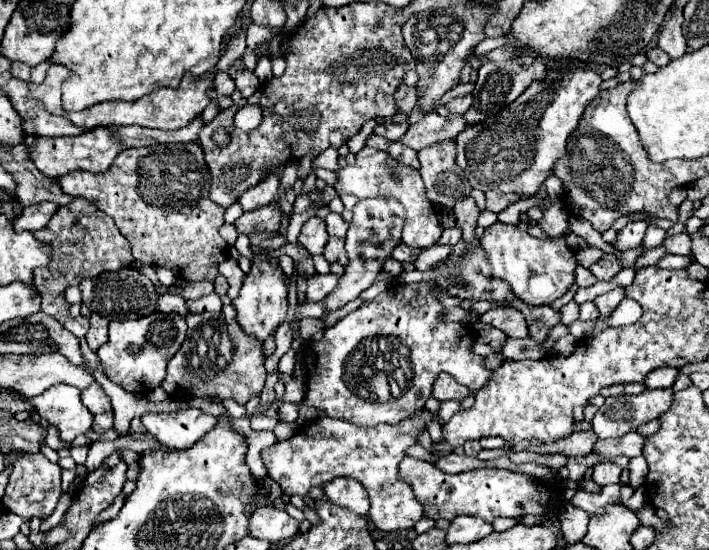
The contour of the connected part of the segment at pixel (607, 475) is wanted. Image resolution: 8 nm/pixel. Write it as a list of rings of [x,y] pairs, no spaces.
[[[600,462],[600,464],[594,466],[592,478],[594,478],[594,482],[598,486],[606,486],[606,484],[618,484],[620,474],[622,474],[622,470],[616,464],[612,464],[612,462]]]

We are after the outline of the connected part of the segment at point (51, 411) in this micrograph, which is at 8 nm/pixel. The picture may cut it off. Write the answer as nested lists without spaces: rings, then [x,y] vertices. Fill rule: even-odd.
[[[56,384],[30,400],[40,418],[60,430],[64,442],[74,440],[92,426],[92,412],[82,404],[80,390],[70,384]]]

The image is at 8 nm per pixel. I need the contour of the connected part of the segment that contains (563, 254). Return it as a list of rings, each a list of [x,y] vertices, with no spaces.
[[[496,222],[490,228],[486,228],[482,236],[482,248],[492,268],[492,276],[508,282],[512,292],[528,304],[534,306],[552,304],[556,298],[564,296],[570,284],[574,282],[576,258],[574,258],[574,250],[566,246],[564,238],[540,240],[520,230],[518,226]]]

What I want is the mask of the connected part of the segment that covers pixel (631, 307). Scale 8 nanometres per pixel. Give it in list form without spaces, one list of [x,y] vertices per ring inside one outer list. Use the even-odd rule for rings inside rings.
[[[624,298],[622,304],[606,318],[602,318],[608,326],[628,326],[634,324],[642,316],[642,306],[636,300]]]

